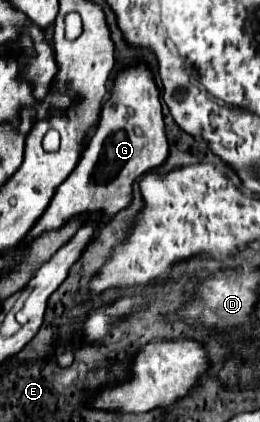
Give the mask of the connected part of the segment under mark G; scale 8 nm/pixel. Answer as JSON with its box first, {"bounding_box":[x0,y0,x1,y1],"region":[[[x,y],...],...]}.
{"bounding_box":[24,62,168,238],"region":[[[134,62],[124,68],[114,78],[114,86],[110,98],[102,104],[100,122],[88,142],[86,152],[80,156],[78,166],[72,174],[58,186],[56,194],[52,196],[50,206],[34,224],[34,228],[24,238],[38,236],[44,230],[56,230],[66,220],[82,212],[104,212],[104,220],[100,226],[110,220],[118,210],[130,204],[132,182],[146,170],[160,166],[168,156],[168,140],[162,122],[162,108],[160,108],[160,92],[154,82],[152,70],[146,62]]]}

